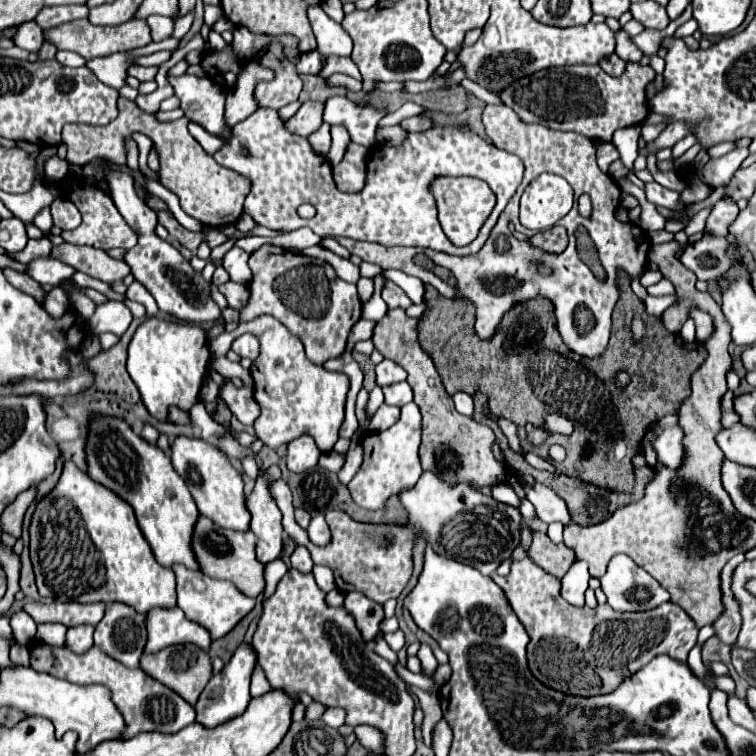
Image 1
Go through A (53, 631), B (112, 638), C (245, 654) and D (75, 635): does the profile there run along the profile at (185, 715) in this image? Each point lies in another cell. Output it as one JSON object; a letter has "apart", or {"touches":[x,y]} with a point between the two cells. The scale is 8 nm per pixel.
{"A":{"touches":[48,644]},"B":{"touches":[114,658]},"C":{"touches":[195,712]},"D":{"touches":[75,652]}}

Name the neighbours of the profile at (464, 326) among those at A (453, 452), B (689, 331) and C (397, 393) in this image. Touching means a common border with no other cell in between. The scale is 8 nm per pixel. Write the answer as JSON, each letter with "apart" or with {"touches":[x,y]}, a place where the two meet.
{"A":{"touches":[431,359]},"B":{"touches":[684,340]},"C":"apart"}

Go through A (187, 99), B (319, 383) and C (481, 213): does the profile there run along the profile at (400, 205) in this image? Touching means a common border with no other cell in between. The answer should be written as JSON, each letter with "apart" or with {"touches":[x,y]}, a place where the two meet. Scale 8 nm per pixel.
{"A":{"touches":[231,136]},"B":"apart","C":{"touches":[438,212]}}

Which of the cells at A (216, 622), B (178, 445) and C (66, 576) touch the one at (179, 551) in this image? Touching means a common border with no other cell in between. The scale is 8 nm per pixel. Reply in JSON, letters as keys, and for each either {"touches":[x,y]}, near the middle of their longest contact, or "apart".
{"A":{"touches":[185,566]},"B":{"touches":[185,483]},"C":{"touches":[135,519]}}

